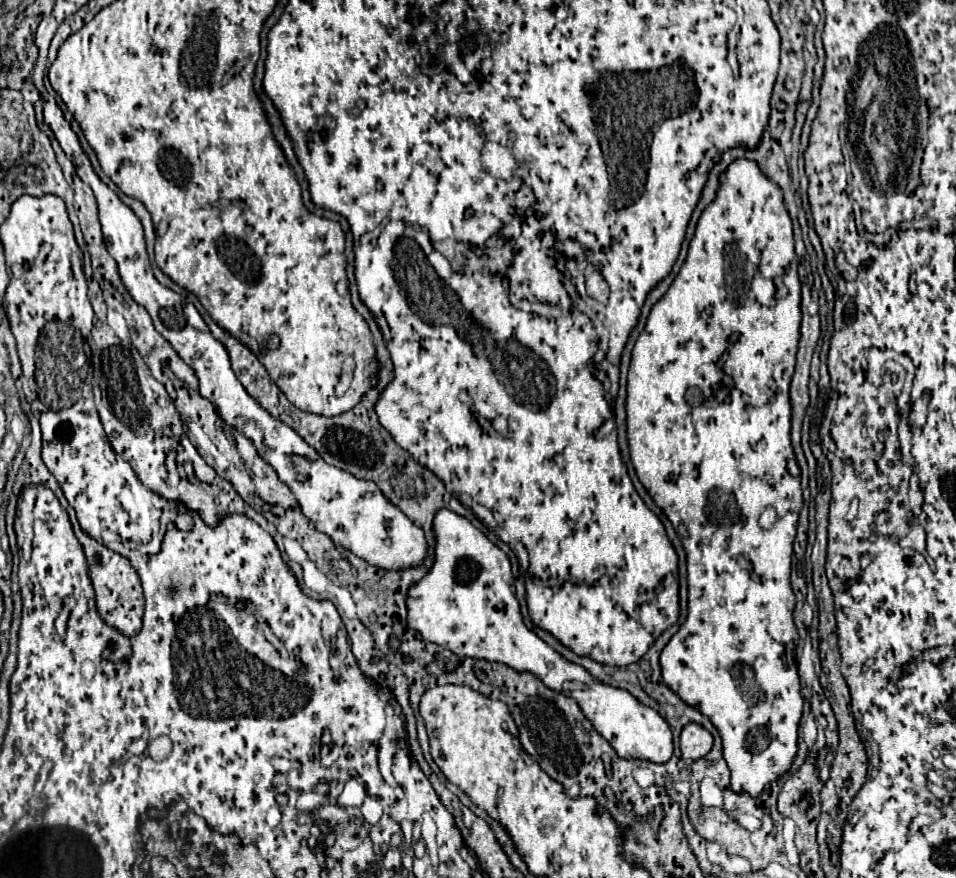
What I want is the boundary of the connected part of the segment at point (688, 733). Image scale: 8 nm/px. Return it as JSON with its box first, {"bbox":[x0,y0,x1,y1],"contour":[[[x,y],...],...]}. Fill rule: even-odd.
{"bbox":[680,724,712,760],"contour":[[[686,724],[680,734],[680,750],[684,760],[698,760],[712,748],[712,734],[700,724]]]}

